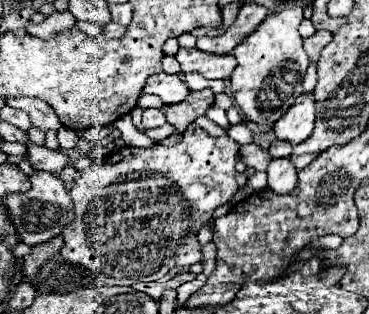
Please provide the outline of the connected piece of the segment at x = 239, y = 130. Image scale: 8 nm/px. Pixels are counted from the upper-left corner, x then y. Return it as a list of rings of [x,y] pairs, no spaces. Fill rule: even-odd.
[[[235,124],[235,126],[229,126],[227,128],[227,136],[237,142],[237,144],[249,144],[253,142],[253,134],[251,130],[245,126],[245,124]]]

